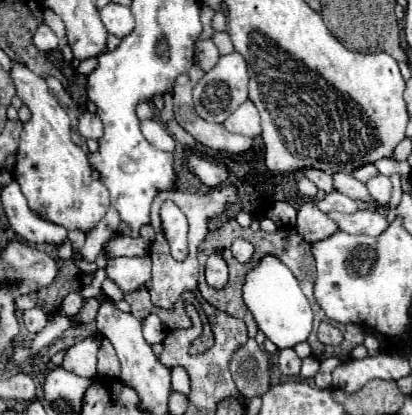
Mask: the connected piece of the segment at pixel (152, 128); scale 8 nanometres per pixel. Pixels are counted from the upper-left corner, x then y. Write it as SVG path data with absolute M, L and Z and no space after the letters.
M150 119L150 121L142 121L142 133L144 137L158 149L162 151L174 151L176 149L176 141L174 137L164 129L164 125L156 119Z

